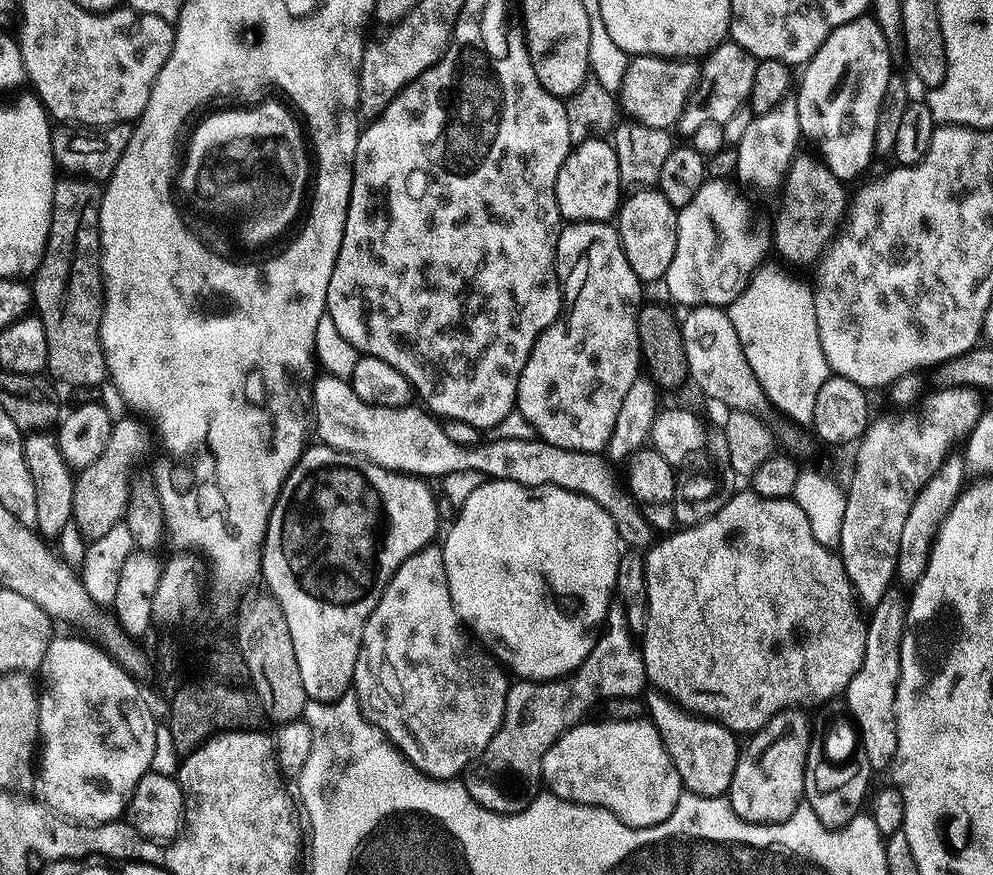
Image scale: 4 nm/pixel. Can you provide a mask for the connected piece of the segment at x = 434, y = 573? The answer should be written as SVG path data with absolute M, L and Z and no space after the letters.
M429 546L408 556L390 578L378 606L366 622L358 662L354 666L352 682L364 717L386 733L393 731L392 720L396 720L416 747L405 747L404 757L435 780L459 777L487 748L503 722L510 687L509 673L495 656L484 650L468 652L468 640L463 631L446 582L444 549Z

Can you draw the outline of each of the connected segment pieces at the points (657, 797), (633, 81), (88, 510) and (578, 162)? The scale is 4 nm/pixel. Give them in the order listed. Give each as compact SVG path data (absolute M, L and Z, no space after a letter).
M651 719L644 720L608 720L605 724L581 722L570 728L557 739L542 758L540 771L547 791L558 798L575 804L589 804L595 808L608 808L624 824L632 828L654 826L666 822L674 814L674 806L682 795L680 775L666 750Z
M634 56L629 59L618 93L618 104L629 121L655 128L675 129L688 96L696 86L698 68L688 60L662 56Z
M117 419L112 425L110 442L106 442L106 450L90 462L90 466L79 469L75 477L74 506L72 519L85 541L91 542L107 534L110 526L121 523L128 505L128 485L134 479L132 467L136 459L144 452L144 428L141 421Z
M604 138L584 140L575 145L566 162L562 162L562 170L558 170L556 197L558 210L565 221L611 221L622 203L622 185L615 147Z

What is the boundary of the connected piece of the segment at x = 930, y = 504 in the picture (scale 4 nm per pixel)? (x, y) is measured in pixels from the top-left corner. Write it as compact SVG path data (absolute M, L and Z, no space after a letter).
M960 454L949 455L944 465L922 486L914 498L914 506L910 506L910 514L906 516L906 526L902 526L900 549L896 559L896 575L899 583L915 586L922 578L928 566L928 556L932 553L932 543L936 534L944 524L944 519L950 514L954 502L960 497L966 484L964 457Z

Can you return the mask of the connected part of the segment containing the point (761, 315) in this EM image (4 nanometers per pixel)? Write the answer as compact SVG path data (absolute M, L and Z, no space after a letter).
M768 262L757 268L743 294L733 304L727 305L726 311L730 322L734 322L734 330L738 330L738 342L746 354L746 362L750 362L750 370L754 370L762 390L768 395L771 407L785 412L789 421L808 426L814 418L814 402L818 398L818 390L822 390L828 381L830 369L822 354L818 318L814 314L813 285L791 276L786 269L779 268L784 266L776 264Z

